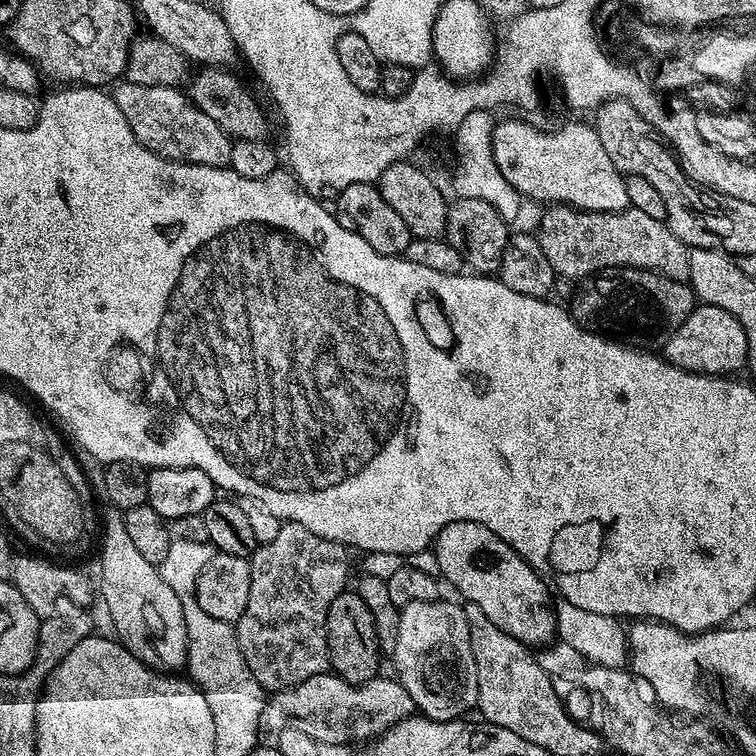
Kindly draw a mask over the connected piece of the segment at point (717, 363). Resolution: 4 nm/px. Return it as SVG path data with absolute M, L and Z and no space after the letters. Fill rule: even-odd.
M703 302L678 326L678 330L665 342L662 355L674 366L687 372L697 372L707 376L726 376L740 374L748 363L748 347L746 346L746 330L734 314L722 310L722 306L714 306Z

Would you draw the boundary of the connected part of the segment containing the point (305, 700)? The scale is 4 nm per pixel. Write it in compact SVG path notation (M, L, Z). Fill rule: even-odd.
M329 670L306 678L306 682L293 688L282 688L267 697L260 724L272 734L293 728L310 734L317 744L342 743L355 745L355 740L371 742L400 720L413 715L414 705L410 694L399 679L377 678L365 684L348 684L341 676Z

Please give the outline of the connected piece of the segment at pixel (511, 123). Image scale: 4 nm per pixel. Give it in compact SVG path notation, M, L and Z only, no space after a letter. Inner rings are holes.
M497 119L492 126L494 162L521 197L541 200L541 205L567 204L583 212L620 212L626 206L625 175L602 150L595 127L564 124L553 132L531 128L524 120Z

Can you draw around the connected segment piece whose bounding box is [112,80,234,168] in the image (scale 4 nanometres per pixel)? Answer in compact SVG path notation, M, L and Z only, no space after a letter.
M124 80L117 83L115 88L113 100L146 150L167 160L187 164L211 168L222 168L228 164L234 143L232 137L222 130L222 126L218 126L218 122L214 122L214 118L210 118L210 114L202 114L202 110L198 110L179 87L142 86Z

